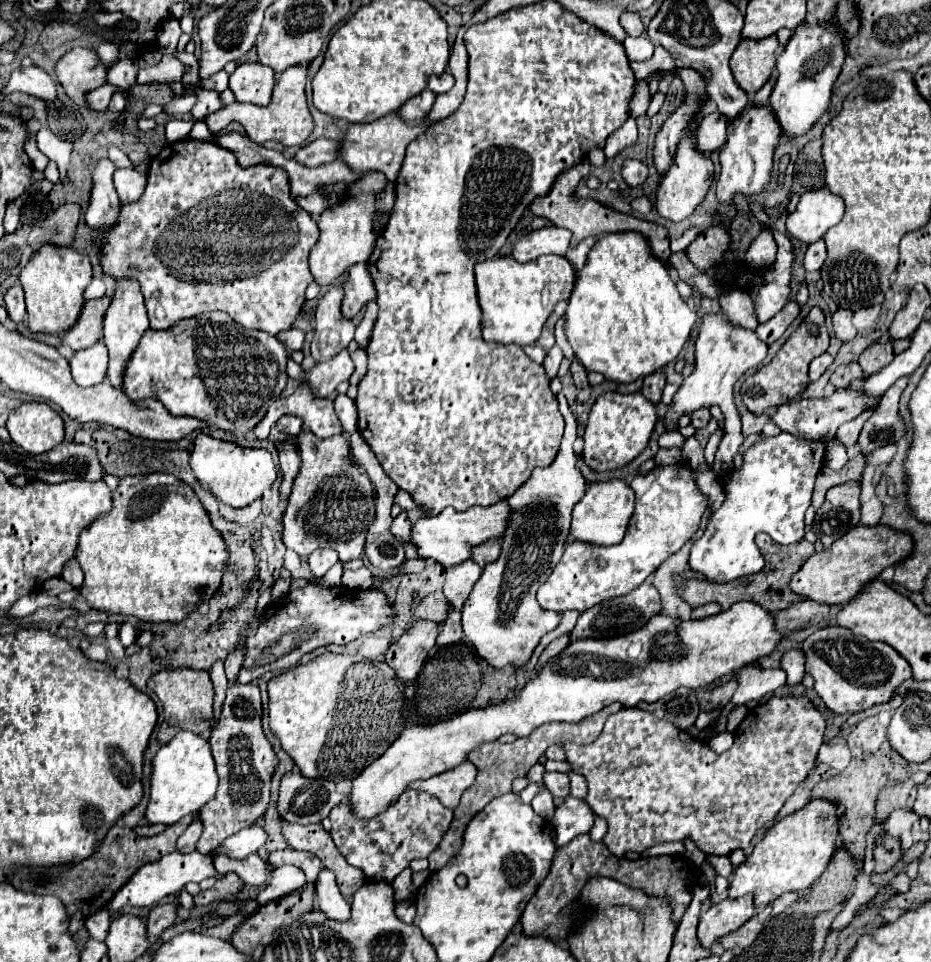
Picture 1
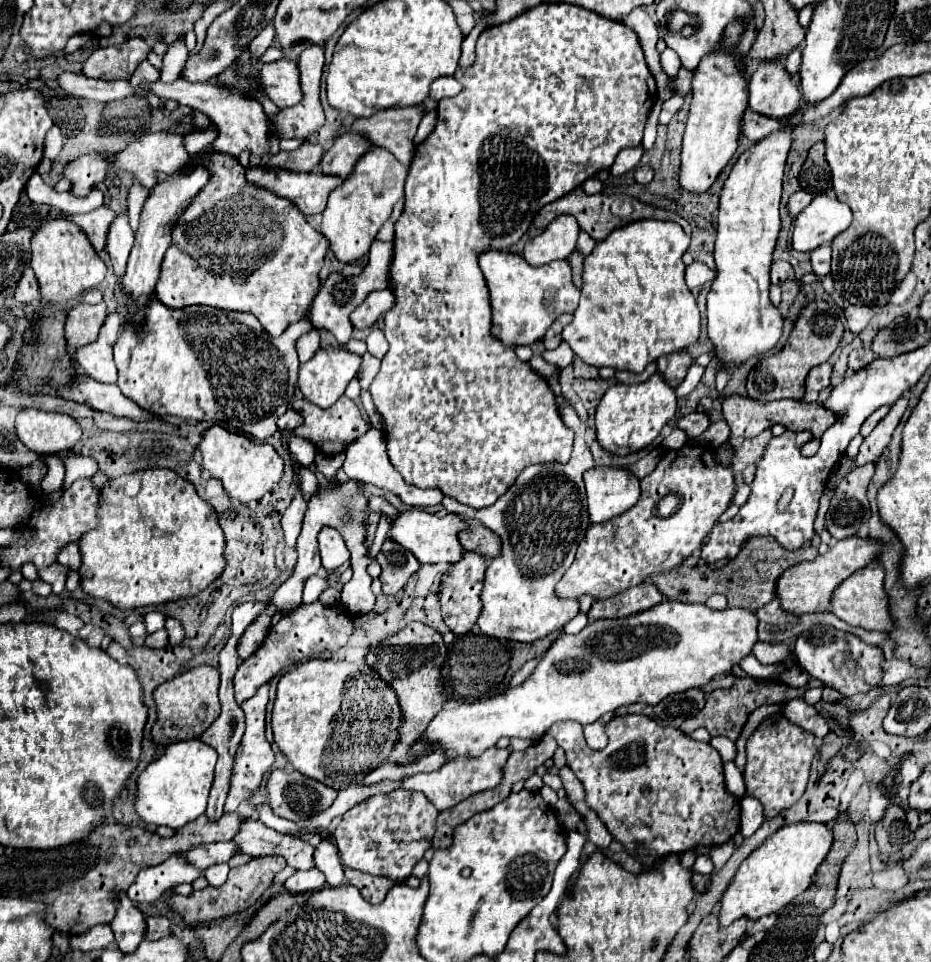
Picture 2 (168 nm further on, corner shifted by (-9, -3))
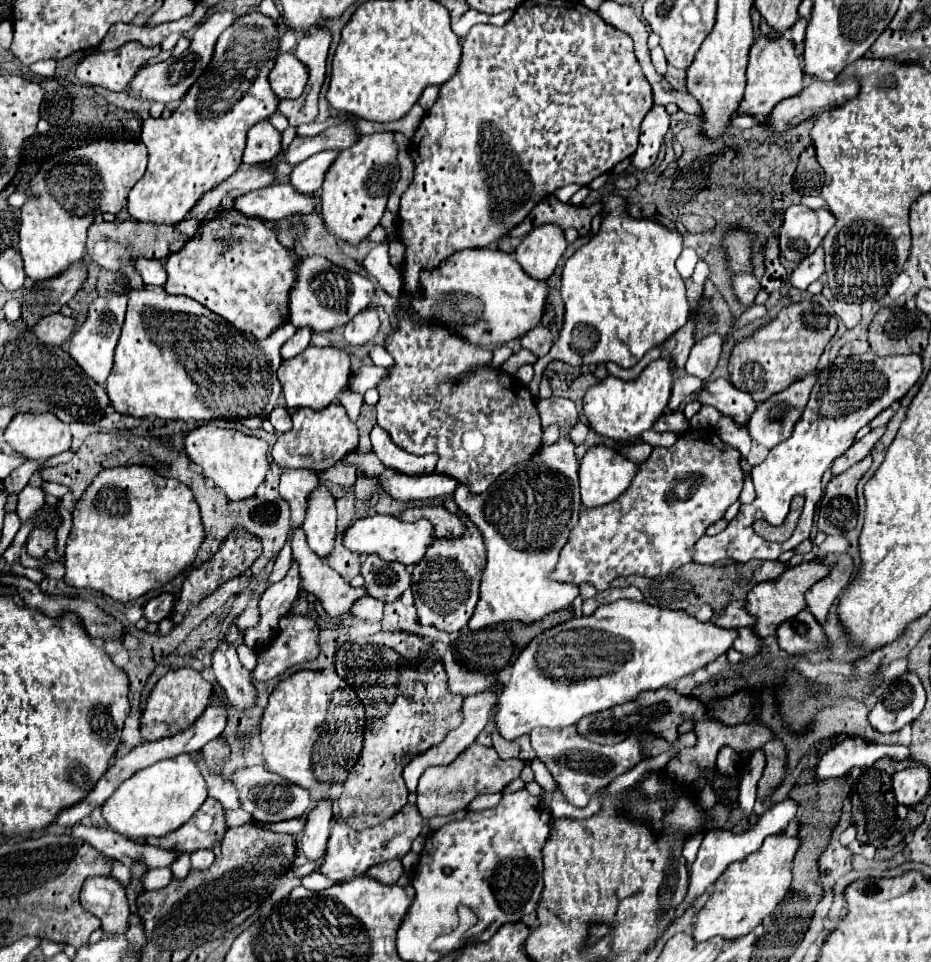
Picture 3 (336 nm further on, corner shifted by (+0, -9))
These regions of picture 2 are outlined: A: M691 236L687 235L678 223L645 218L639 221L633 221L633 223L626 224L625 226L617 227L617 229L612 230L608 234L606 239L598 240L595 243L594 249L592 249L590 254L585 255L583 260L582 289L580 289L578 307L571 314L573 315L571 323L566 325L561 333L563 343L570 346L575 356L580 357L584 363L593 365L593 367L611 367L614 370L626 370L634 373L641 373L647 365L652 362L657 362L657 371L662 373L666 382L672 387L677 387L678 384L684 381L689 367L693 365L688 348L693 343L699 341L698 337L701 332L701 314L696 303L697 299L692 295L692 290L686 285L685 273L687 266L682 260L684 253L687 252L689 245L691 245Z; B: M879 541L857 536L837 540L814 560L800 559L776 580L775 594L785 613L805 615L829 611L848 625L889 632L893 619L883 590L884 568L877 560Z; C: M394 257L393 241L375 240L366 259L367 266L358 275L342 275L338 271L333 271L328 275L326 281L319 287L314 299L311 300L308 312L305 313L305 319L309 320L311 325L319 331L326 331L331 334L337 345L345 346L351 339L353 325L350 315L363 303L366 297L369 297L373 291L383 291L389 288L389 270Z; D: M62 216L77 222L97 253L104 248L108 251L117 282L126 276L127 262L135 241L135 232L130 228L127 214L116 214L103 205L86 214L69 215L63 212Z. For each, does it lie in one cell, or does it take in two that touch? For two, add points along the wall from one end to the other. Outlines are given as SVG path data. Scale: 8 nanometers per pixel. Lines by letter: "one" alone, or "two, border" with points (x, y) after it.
A: two, border (687, 349), (681, 348), (668, 354), (663, 354), (657, 361)
B: two, border (876, 560), (871, 560), (853, 571), (830, 593), (829, 610)
C: one
D: two, border (117, 214), (108, 229), (105, 248)

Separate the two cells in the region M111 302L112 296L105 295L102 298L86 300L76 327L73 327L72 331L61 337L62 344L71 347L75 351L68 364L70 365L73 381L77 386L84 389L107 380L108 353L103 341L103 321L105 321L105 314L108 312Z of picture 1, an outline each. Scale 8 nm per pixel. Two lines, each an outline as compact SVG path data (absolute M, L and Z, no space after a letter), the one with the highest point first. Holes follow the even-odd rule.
M112 296L86 300L80 319L66 335L62 335L62 344L74 351L92 348L103 340L103 321L112 302Z
M104 341L94 344L92 348L75 351L68 364L77 386L88 389L106 381L108 353Z

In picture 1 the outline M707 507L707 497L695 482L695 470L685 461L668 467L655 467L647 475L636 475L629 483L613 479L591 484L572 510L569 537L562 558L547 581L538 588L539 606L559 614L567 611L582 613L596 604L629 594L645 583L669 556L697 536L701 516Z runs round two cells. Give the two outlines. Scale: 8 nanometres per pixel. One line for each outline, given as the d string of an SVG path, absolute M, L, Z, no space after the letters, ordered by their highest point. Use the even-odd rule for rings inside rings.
M685 461L668 467L655 467L649 474L636 475L629 482L635 494L635 509L623 540L612 546L594 547L591 544L566 541L562 558L553 569L547 581L538 588L538 604L546 611L564 614L567 611L585 612L596 604L629 594L646 582L650 574L678 552L690 539L695 538L700 528L701 516L707 510L707 497L701 493L695 482L695 470Z
M613 479L593 483L572 510L568 541L591 544L594 547L612 546L623 540L635 509L635 494L623 480Z

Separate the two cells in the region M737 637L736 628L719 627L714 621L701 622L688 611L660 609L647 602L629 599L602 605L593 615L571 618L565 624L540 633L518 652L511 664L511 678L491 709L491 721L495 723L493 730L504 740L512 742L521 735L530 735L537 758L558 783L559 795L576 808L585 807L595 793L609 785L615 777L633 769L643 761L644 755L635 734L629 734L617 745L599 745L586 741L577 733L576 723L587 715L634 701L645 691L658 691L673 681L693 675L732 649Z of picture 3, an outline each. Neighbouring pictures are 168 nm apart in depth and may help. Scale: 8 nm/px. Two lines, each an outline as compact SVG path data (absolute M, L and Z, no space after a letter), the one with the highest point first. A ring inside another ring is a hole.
M620 599L613 604L602 605L602 607L597 608L593 612L593 615L571 618L565 624L556 625L552 629L540 633L535 639L530 641L527 647L518 652L516 660L511 664L511 678L505 684L501 695L499 695L497 704L491 709L491 721L493 720L495 723L493 730L501 735L504 740L513 742L519 739L521 735L529 736L533 729L536 728L562 729L575 726L582 717L598 714L599 712L616 707L616 705L634 701L637 696L640 696L645 691L658 691L658 689L662 689L662 687L673 683L673 681L679 681L682 677L693 675L693 673L703 669L703 667L715 661L717 657L732 649L733 642L737 637L736 628L719 627L714 621L701 622L694 617L694 614L690 614L688 611L660 609L659 607L649 605L647 602L630 601L629 599Z
M576 726L562 729L543 727L533 729L530 739L537 758L549 769L554 781L557 781L559 795L576 808L585 807L595 793L644 759L642 747L635 734L629 734L622 743L607 746L586 741L577 733Z

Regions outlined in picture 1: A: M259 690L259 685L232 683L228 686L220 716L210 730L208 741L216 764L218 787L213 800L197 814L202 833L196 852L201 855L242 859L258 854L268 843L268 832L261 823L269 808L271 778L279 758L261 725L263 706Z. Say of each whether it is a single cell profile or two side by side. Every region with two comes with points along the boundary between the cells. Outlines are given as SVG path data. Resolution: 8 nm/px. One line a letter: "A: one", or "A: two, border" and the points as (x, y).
A: two, border (260, 824), (256, 823), (231, 834), (216, 849), (216, 854)

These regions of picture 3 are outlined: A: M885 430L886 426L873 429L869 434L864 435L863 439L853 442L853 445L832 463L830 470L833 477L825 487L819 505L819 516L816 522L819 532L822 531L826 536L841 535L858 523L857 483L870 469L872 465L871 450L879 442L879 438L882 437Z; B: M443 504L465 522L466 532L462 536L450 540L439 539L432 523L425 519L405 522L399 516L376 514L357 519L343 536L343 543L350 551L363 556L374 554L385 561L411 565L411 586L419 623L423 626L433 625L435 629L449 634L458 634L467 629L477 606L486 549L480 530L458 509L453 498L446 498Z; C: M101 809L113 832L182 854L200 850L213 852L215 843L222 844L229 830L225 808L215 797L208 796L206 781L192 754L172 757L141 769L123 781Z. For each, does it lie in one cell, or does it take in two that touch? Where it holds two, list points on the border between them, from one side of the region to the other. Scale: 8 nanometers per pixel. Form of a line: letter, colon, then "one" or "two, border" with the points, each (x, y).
A: two, border (869, 456), (865, 456), (833, 476)
B: two, border (436, 538), (425, 553), (413, 567)
C: two, border (207, 795), (198, 809), (178, 828), (161, 836), (148, 836), (144, 840)

